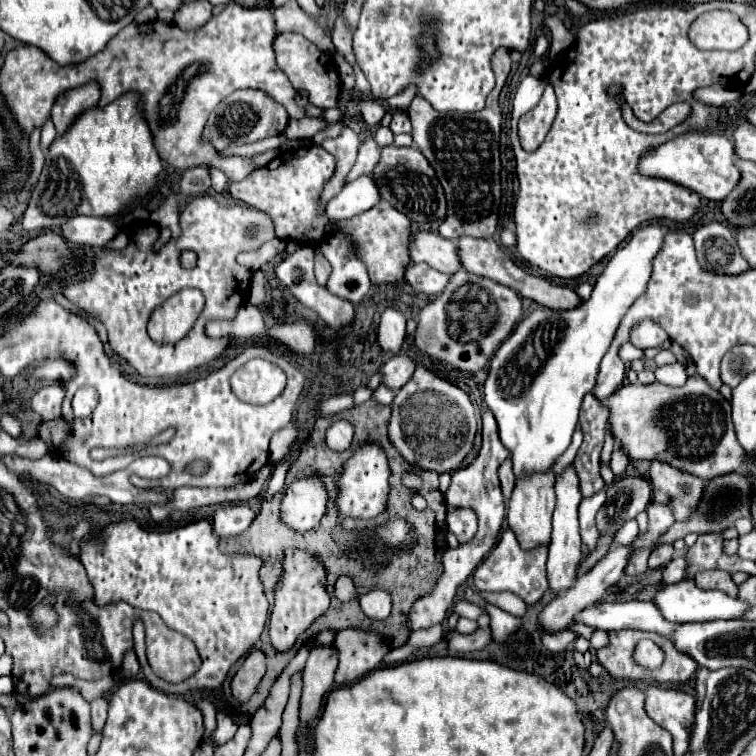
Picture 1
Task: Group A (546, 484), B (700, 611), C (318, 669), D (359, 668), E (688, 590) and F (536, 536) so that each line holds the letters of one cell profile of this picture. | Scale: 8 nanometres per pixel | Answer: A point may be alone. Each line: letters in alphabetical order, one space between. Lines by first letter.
A F
B E
C
D

